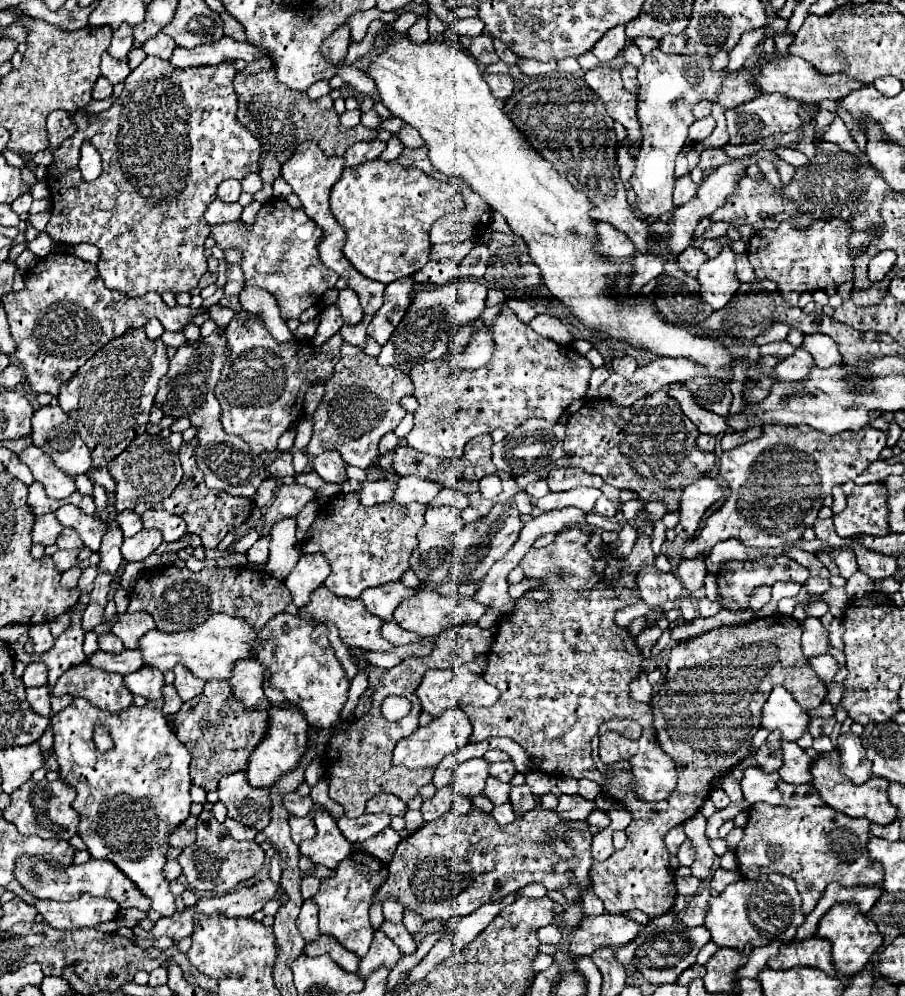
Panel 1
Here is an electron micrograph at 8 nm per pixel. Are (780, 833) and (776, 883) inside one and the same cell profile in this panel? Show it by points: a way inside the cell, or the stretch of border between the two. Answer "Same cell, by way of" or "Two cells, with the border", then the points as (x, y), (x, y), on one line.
Two cells, with the border (776, 873), (779, 872), (794, 879), (801, 896), (801, 909), (805, 915)

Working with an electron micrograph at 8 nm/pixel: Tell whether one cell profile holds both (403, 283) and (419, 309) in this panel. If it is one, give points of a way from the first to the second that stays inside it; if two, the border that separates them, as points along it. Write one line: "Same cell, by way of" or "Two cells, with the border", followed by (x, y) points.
Two cells, with the border (382, 346), (388, 342), (392, 332), (395, 332), (400, 320), (403, 320), (404, 314), (411, 304), (413, 291)

